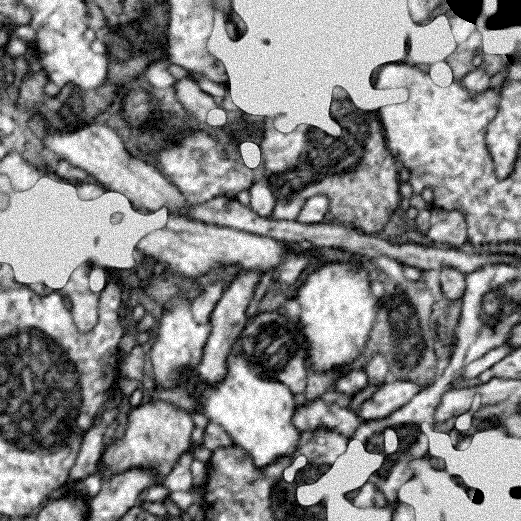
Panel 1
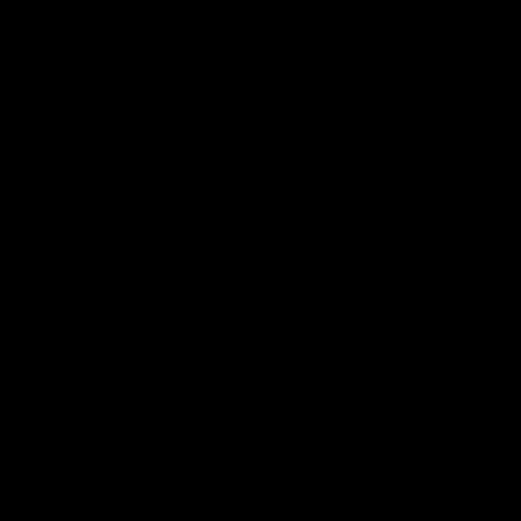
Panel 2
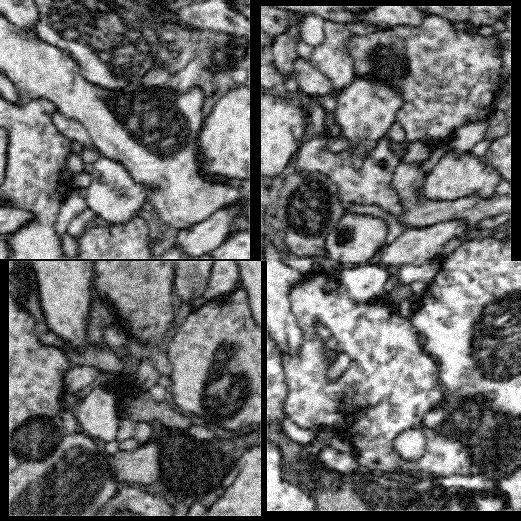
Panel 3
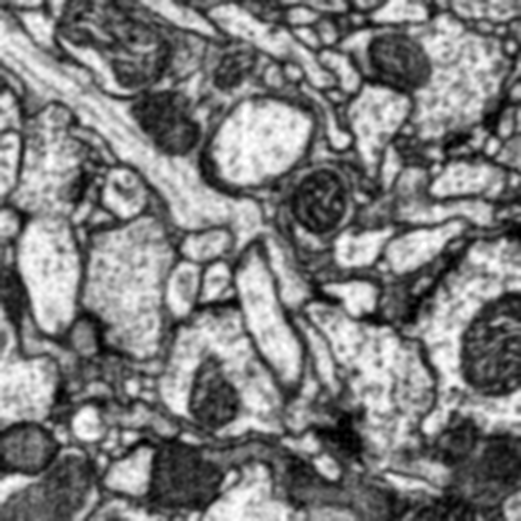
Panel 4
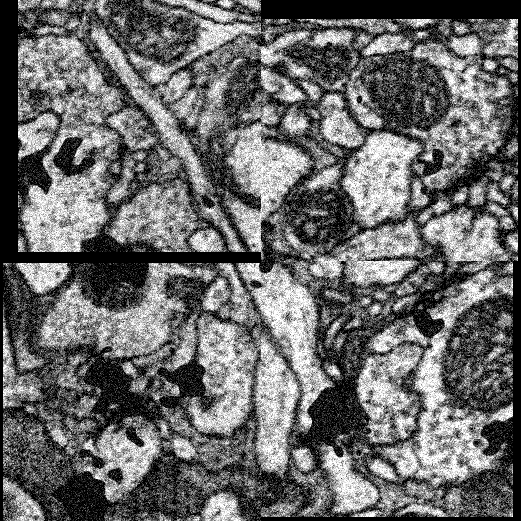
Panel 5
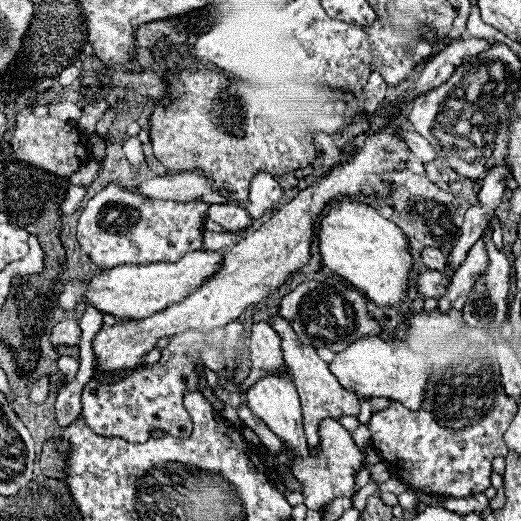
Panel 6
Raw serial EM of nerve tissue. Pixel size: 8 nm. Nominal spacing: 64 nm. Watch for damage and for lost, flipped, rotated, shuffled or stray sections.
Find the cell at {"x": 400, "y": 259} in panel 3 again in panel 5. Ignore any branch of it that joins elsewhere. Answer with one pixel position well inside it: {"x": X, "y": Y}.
{"x": 384, "y": 261}

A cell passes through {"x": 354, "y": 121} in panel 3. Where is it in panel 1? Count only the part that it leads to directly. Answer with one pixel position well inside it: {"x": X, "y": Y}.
{"x": 255, "y": 415}

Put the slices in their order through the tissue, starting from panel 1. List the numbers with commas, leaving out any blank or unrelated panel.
1, 5, 6, 4, 3

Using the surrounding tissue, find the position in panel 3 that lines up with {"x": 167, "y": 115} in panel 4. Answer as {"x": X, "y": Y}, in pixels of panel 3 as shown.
{"x": 156, "y": 113}

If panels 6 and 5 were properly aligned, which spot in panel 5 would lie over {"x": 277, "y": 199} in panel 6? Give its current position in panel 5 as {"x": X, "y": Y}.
{"x": 219, "y": 229}

